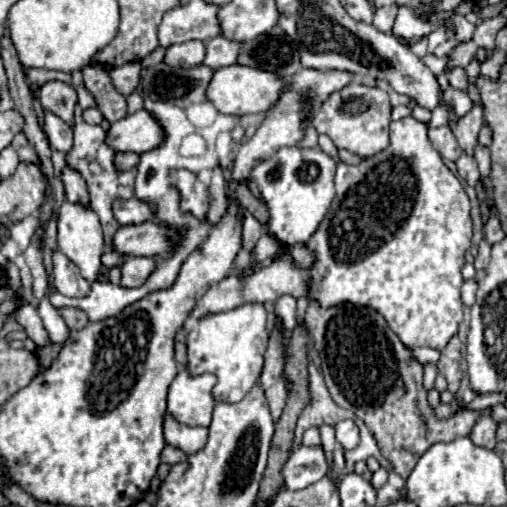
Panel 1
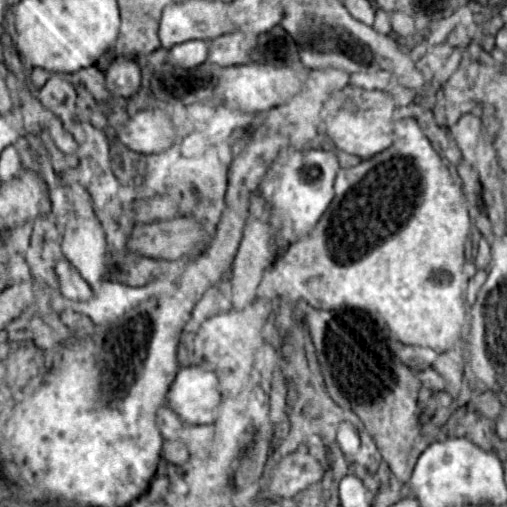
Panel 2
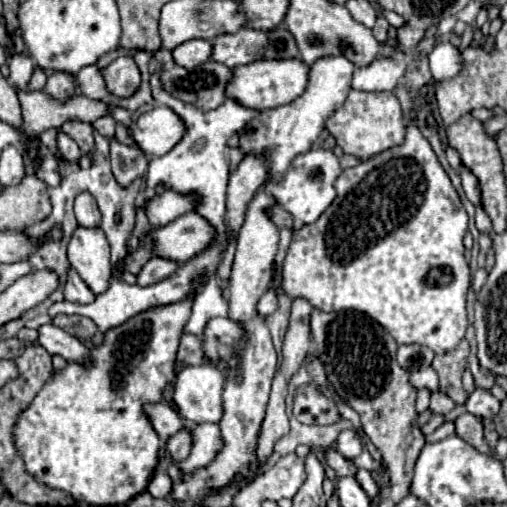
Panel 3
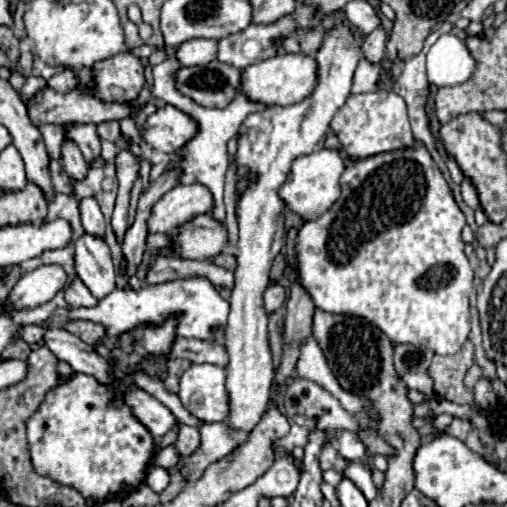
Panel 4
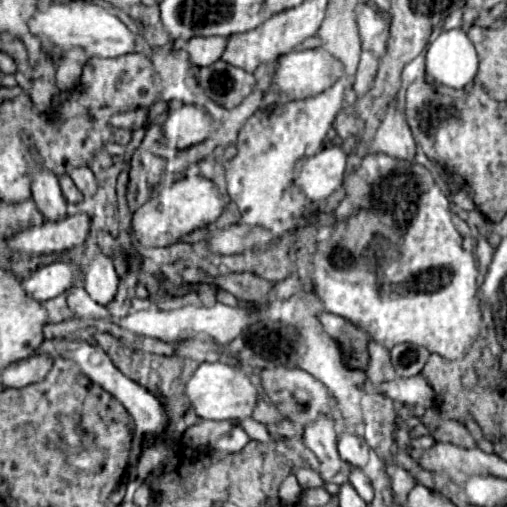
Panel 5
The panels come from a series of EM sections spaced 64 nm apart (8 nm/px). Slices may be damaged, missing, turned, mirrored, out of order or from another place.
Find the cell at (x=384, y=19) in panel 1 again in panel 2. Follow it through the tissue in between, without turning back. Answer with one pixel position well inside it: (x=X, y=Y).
(x=382, y=25)

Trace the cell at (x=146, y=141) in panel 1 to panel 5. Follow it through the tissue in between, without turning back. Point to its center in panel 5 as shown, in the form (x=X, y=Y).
(x=191, y=125)

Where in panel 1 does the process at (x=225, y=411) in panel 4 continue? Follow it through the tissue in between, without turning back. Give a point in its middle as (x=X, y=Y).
(x=191, y=401)

